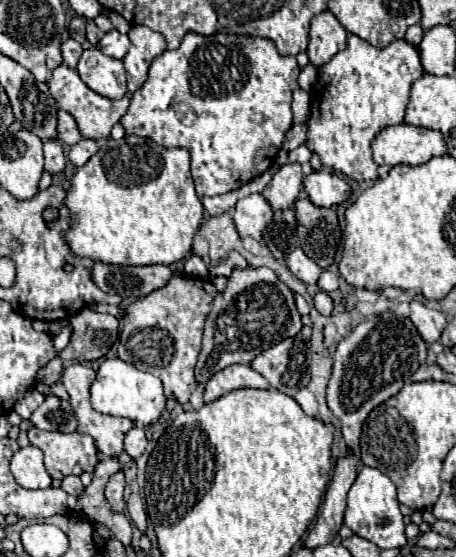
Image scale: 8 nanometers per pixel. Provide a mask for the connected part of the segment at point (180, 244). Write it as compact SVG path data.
M125 136L121 140L107 138L99 152L93 154L85 166L77 168L71 178L65 206L71 214L65 244L73 250L73 254L117 266L169 266L183 260L191 252L193 238L199 232L203 218L203 206L195 194L189 172L189 152L183 148L161 148L139 136Z

